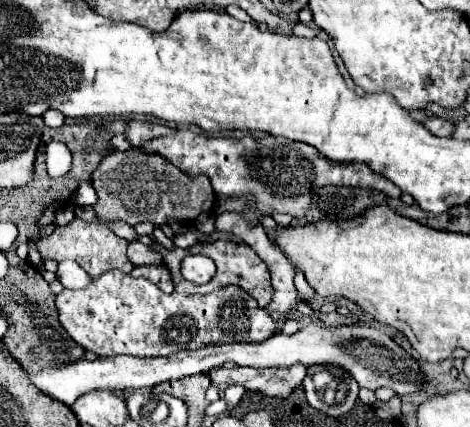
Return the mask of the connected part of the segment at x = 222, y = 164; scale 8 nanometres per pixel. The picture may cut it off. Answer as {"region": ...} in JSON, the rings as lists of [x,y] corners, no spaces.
{"region":[[[181,129],[175,135],[159,137],[143,145],[147,153],[159,153],[169,159],[175,167],[179,167],[187,175],[207,175],[217,197],[233,197],[233,195],[253,195],[257,205],[253,211],[245,211],[249,221],[259,221],[259,213],[271,215],[273,211],[289,213],[297,219],[305,217],[311,203],[311,193],[323,185],[347,185],[347,187],[371,187],[379,189],[385,195],[399,199],[401,189],[387,181],[383,175],[373,173],[365,163],[335,163],[321,155],[315,147],[307,143],[297,143],[285,137],[267,137],[255,139],[251,135],[243,139],[235,137],[207,137],[203,133],[193,133],[189,129]]]}

